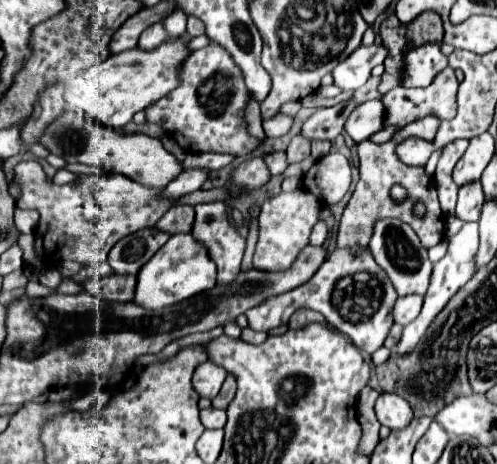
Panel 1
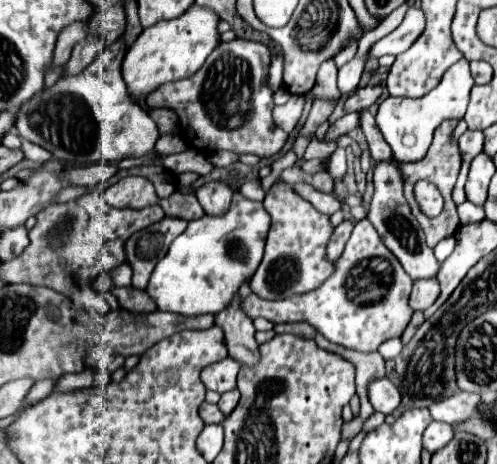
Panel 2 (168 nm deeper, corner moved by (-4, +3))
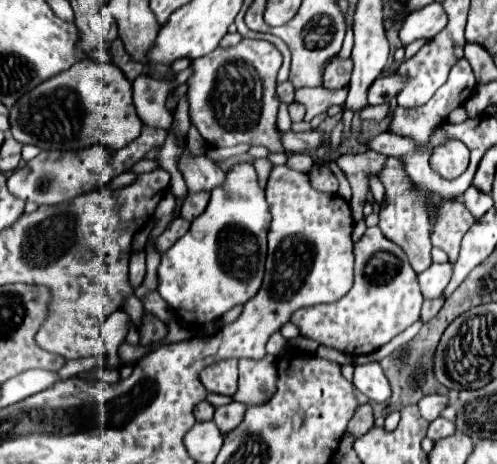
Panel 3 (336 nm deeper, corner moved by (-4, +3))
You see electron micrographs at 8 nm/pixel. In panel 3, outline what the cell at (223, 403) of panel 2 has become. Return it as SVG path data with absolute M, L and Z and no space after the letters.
M232 401L232 403L216 409L214 423L222 429L222 433L228 433L240 423L240 419L244 417L244 411L246 411L246 405L240 405L238 401Z

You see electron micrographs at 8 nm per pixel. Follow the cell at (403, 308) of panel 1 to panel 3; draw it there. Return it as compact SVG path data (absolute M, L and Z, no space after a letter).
M434 263L424 273L420 273L418 281L420 281L420 291L424 299L438 299L450 281L450 275L452 275L450 263L442 263L442 265Z

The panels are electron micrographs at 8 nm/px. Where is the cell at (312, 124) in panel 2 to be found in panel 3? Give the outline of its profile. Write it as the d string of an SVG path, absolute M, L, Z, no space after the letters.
M334 57L332 63L328 65L326 73L324 73L324 89L336 91L336 89L348 85L350 73L352 73L352 61L350 59Z

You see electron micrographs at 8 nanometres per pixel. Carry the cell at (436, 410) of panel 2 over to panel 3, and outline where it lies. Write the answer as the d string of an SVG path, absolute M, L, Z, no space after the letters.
M426 395L420 399L418 407L420 413L426 421L434 421L436 417L442 415L442 411L450 405L450 397L448 395Z

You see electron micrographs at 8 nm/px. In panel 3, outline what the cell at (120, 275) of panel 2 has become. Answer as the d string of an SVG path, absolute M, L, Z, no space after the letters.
M140 251L140 253L134 253L134 255L130 257L128 279L130 279L132 289L138 289L138 287L142 285L144 275L146 275L146 255L144 255L144 251Z

